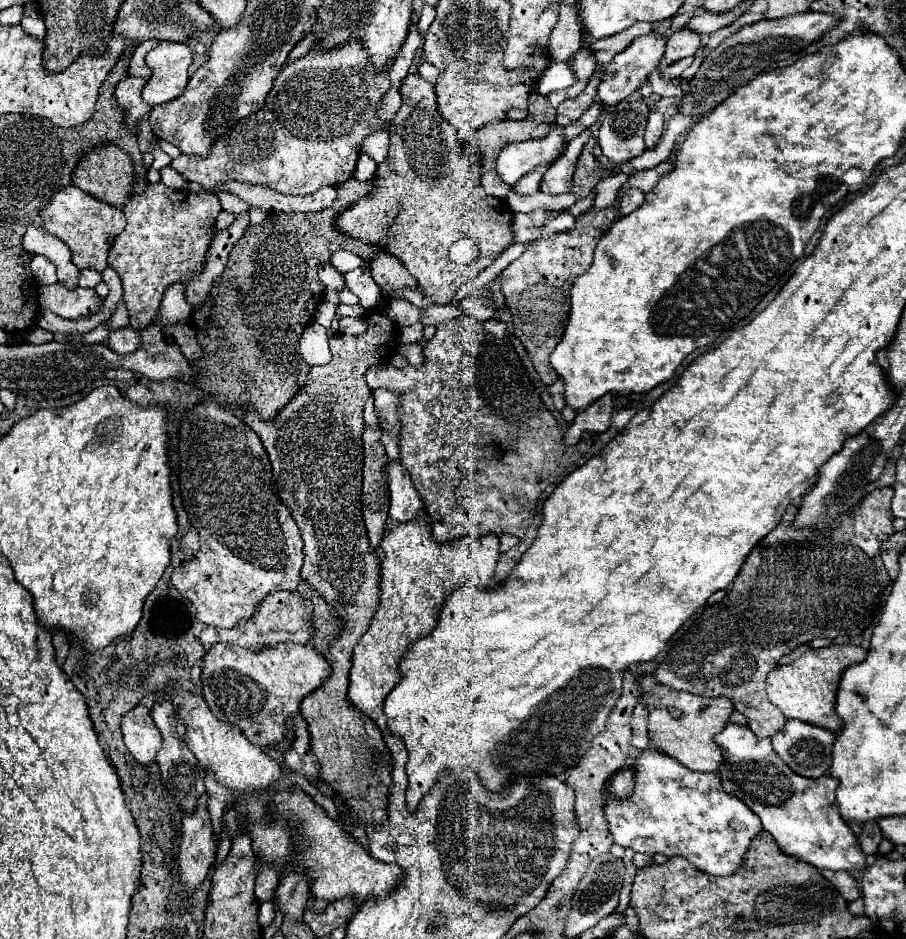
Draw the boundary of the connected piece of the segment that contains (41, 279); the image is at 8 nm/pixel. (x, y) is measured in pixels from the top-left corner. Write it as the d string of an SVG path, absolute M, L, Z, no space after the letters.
M35 256L33 258L31 272L33 272L35 280L39 282L39 286L47 286L47 284L57 282L57 266L45 256Z

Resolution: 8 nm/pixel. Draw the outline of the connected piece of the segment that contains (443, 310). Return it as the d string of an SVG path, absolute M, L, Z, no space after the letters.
M455 300L451 304L445 304L445 306L429 306L421 314L421 324L437 326L437 324L453 320L453 318L457 318L461 314L463 314L463 310L461 310L461 302L459 300Z

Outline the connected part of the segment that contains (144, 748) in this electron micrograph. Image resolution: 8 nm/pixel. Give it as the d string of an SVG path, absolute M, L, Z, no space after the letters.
M137 704L121 720L121 732L129 754L143 766L151 766L157 750L161 748L161 736L151 720L147 706Z

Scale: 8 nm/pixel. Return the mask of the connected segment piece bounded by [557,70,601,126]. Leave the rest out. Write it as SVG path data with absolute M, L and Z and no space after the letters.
M595 70L595 76L591 76L591 80L587 82L587 88L577 98L559 104L559 108L557 108L557 124L561 124L561 126L571 124L573 120L577 120L593 104L595 96L597 96L599 76L601 76L601 70Z

